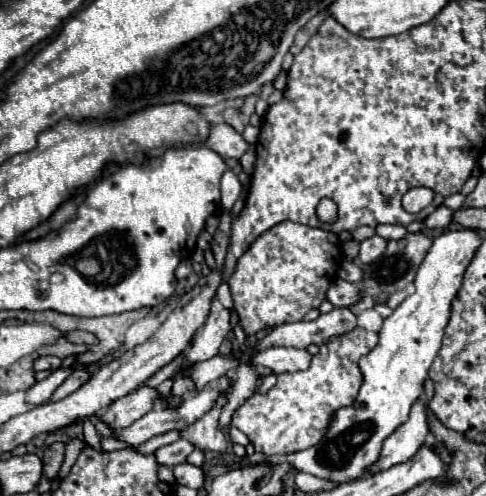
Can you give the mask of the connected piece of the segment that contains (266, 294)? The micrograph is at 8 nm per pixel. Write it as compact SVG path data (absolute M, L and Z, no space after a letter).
M280 222L260 234L238 258L236 270L228 278L234 308L244 332L256 334L264 328L298 322L308 310L320 308L342 260L342 242L338 236L320 228Z

